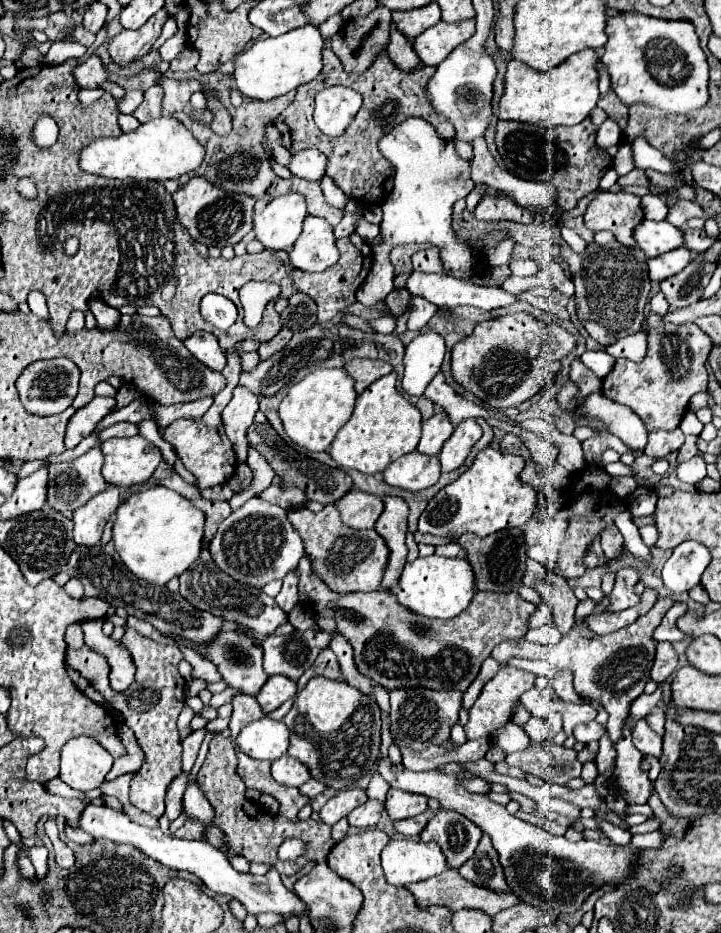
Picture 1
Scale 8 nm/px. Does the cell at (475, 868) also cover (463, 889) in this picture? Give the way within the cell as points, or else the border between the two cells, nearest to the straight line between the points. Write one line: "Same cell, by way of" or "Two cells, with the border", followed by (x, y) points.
Two cells, with the border (458, 869), (459, 874), (465, 880), (469, 880), (469, 882), (481, 888), (488, 888), (498, 893), (509, 891)

